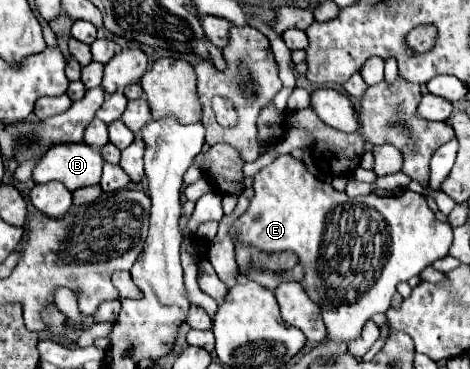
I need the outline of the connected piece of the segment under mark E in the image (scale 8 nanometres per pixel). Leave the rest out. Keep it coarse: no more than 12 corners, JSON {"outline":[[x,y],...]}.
{"outline":[[278,154],[232,242],[294,252],[352,342],[454,228],[410,190],[350,198]]}

